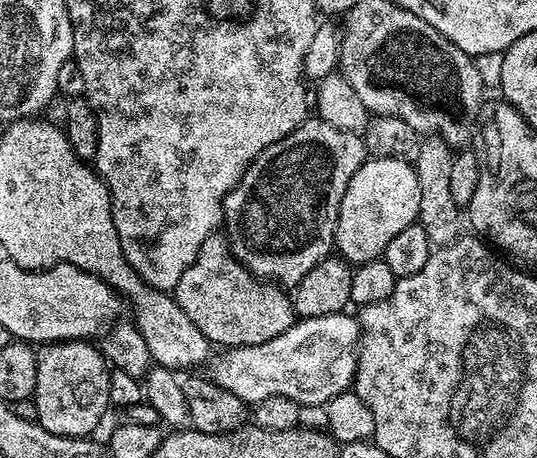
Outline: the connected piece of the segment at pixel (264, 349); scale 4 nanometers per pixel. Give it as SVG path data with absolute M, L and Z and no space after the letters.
M335 312L318 318L300 318L278 338L270 338L270 342L221 351L221 356L211 361L210 378L232 394L238 394L249 406L275 396L294 398L300 405L326 405L336 395L349 391L356 379L360 322L355 315L348 315Z

